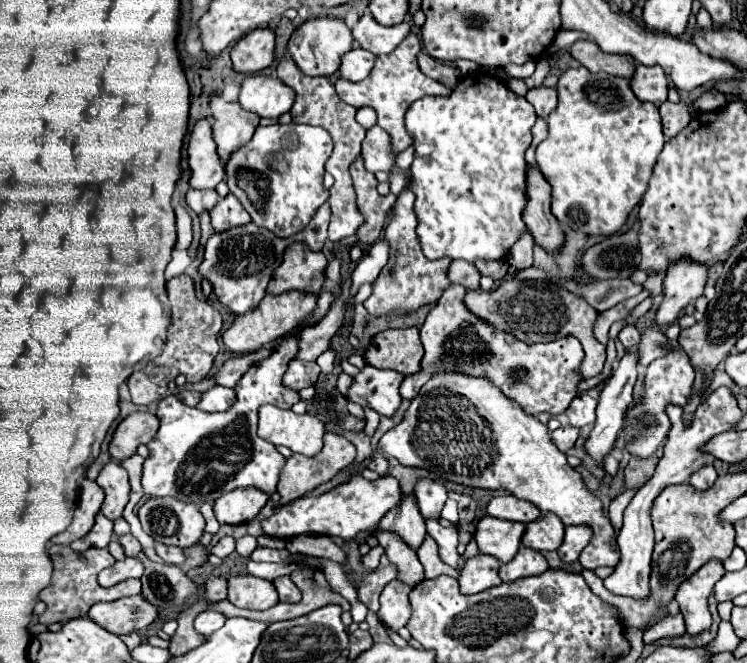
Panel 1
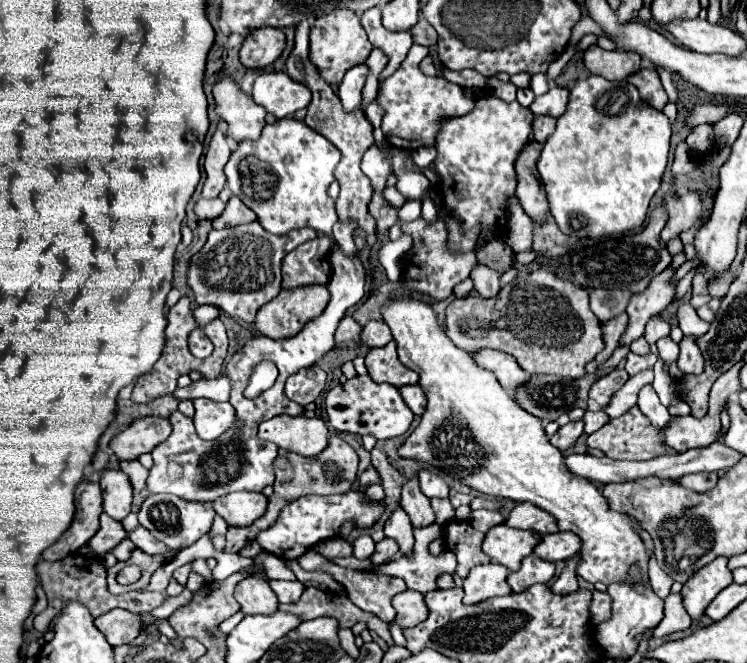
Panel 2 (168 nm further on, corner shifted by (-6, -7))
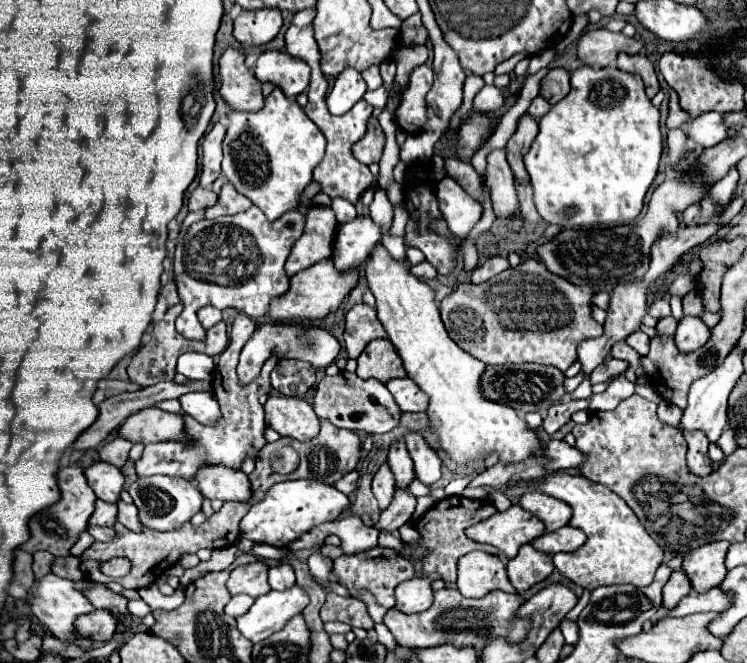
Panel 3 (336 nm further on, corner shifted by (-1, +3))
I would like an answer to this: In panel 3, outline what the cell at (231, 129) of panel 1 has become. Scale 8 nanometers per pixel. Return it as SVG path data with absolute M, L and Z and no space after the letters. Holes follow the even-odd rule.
M227 48L219 58L219 94L229 104L231 110L255 112L263 108L261 84L245 68L245 54Z

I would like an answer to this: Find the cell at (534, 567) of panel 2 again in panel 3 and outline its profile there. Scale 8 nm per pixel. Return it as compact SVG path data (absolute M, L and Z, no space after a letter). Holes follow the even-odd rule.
M531 544L519 548L519 554L509 560L507 576L517 592L529 590L533 584L545 580L553 572L553 556L535 550Z

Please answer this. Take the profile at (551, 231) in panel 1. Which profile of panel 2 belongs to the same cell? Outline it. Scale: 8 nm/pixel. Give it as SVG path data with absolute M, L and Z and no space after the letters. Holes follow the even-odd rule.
M528 142L524 152L516 158L516 176L518 176L518 186L516 186L516 198L522 204L524 212L534 220L546 220L548 216L548 198L544 196L544 188L540 188L540 180L536 176L536 160L542 152L540 142Z

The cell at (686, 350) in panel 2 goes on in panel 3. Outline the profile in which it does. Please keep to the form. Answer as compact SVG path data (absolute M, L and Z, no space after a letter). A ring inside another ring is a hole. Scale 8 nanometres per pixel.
M685 316L675 332L675 344L685 354L701 348L707 338L709 338L709 328L701 322L699 316Z

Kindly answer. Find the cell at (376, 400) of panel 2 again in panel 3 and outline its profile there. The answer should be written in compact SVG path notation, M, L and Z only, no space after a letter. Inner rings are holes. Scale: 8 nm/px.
M341 370L337 376L325 376L317 384L313 408L321 420L329 420L337 428L347 428L363 434L383 434L399 426L401 410L395 406L391 392L379 380L363 380L355 372Z

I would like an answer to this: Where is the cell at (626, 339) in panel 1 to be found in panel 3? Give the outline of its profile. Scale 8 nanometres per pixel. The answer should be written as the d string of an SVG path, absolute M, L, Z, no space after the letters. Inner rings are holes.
M637 330L631 336L627 336L627 344L633 346L639 354L647 354L649 352L649 336L643 330Z

